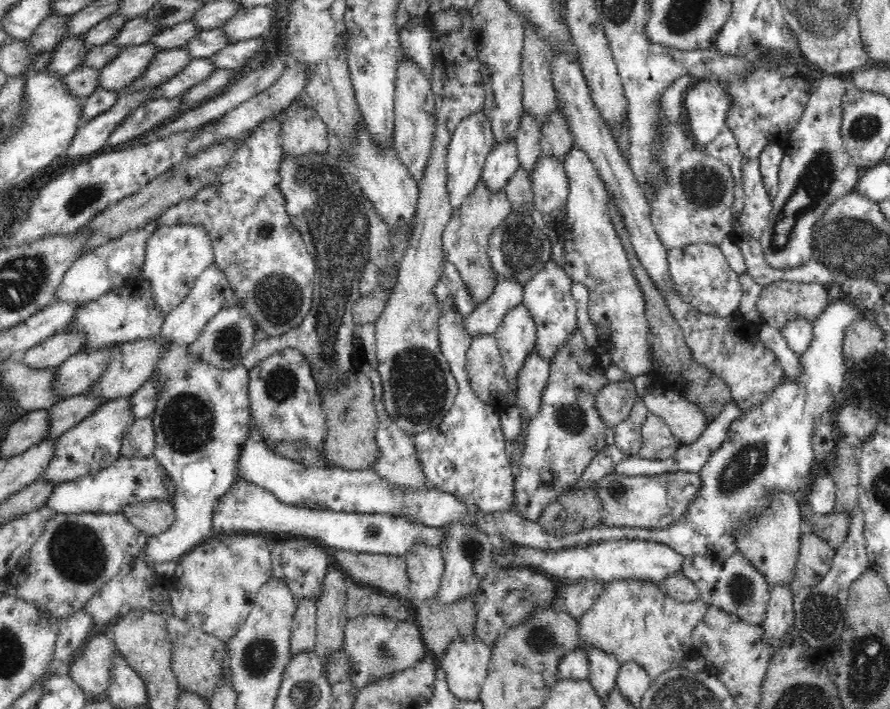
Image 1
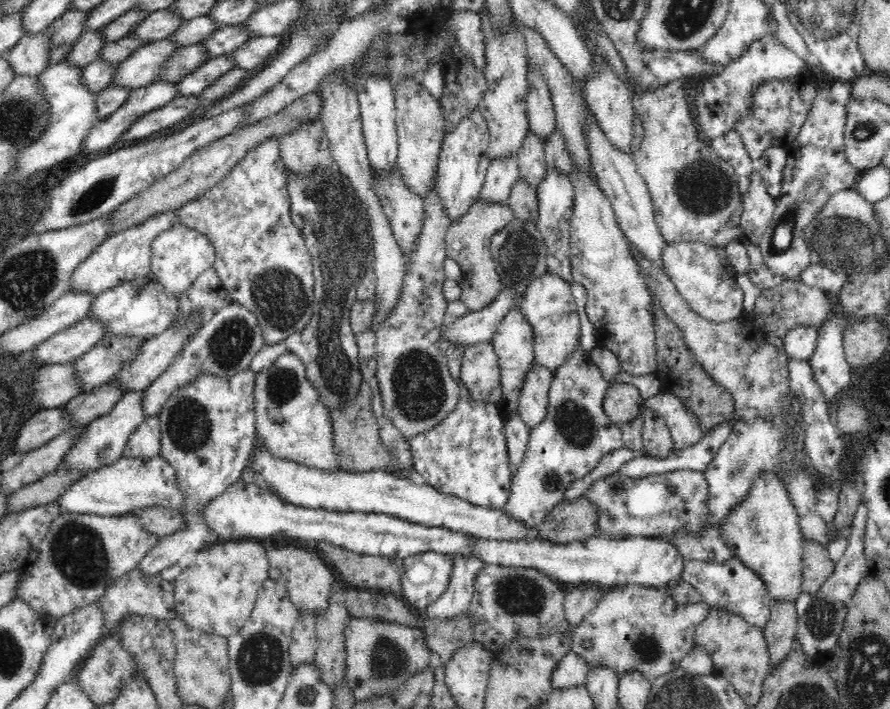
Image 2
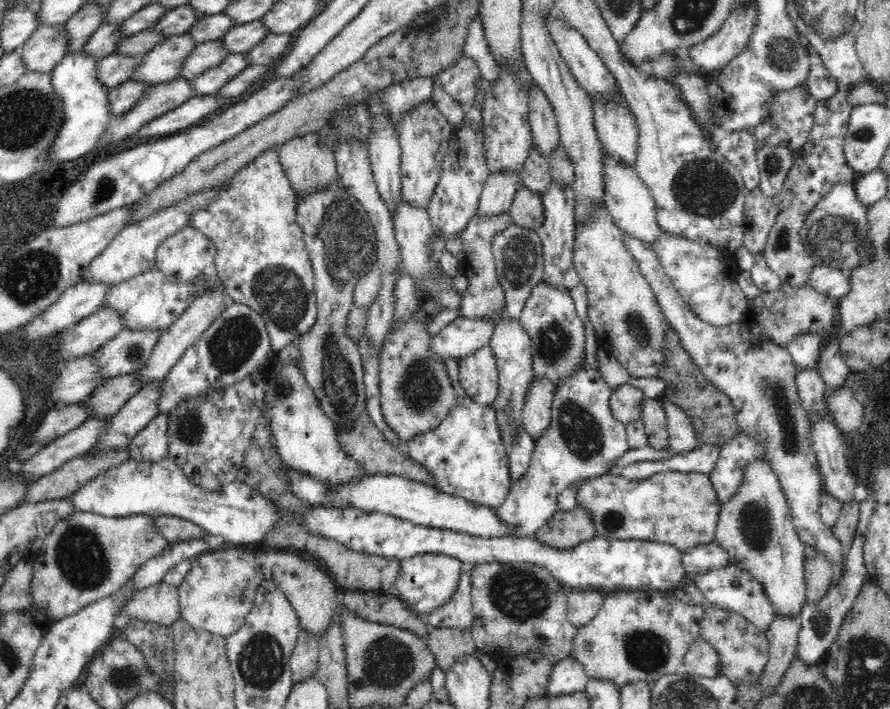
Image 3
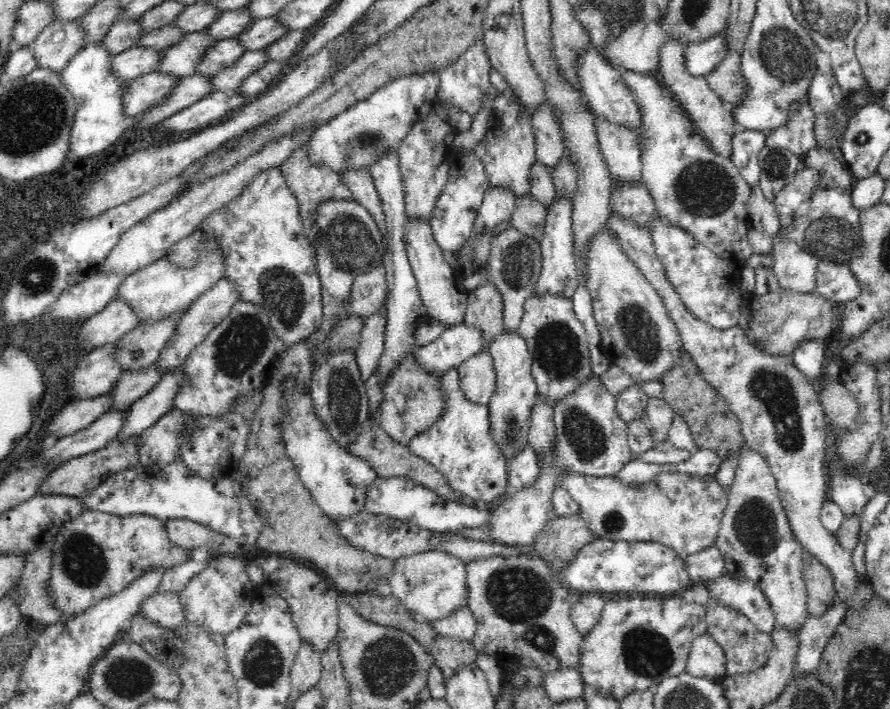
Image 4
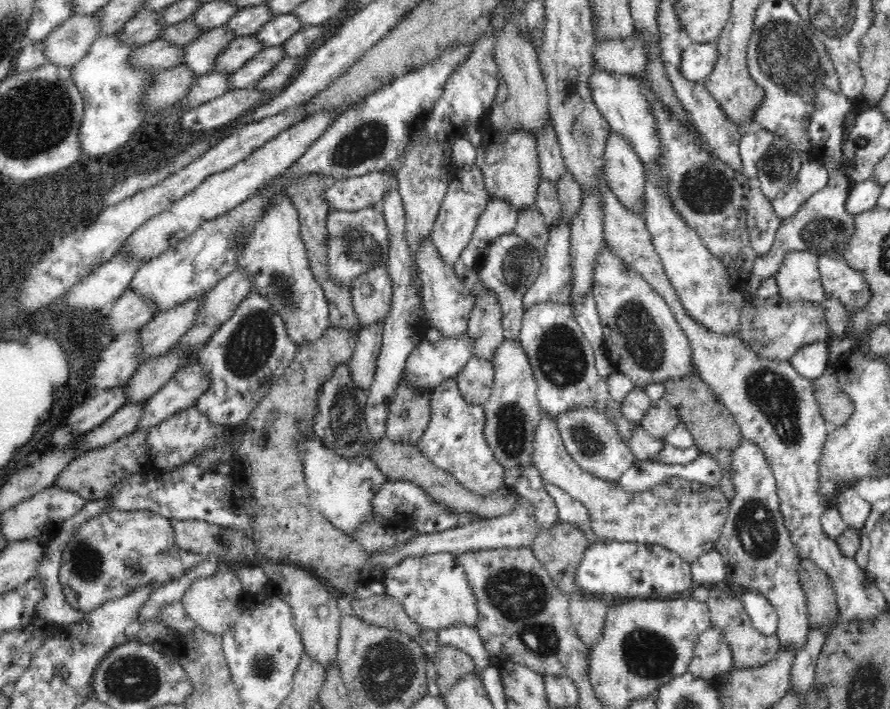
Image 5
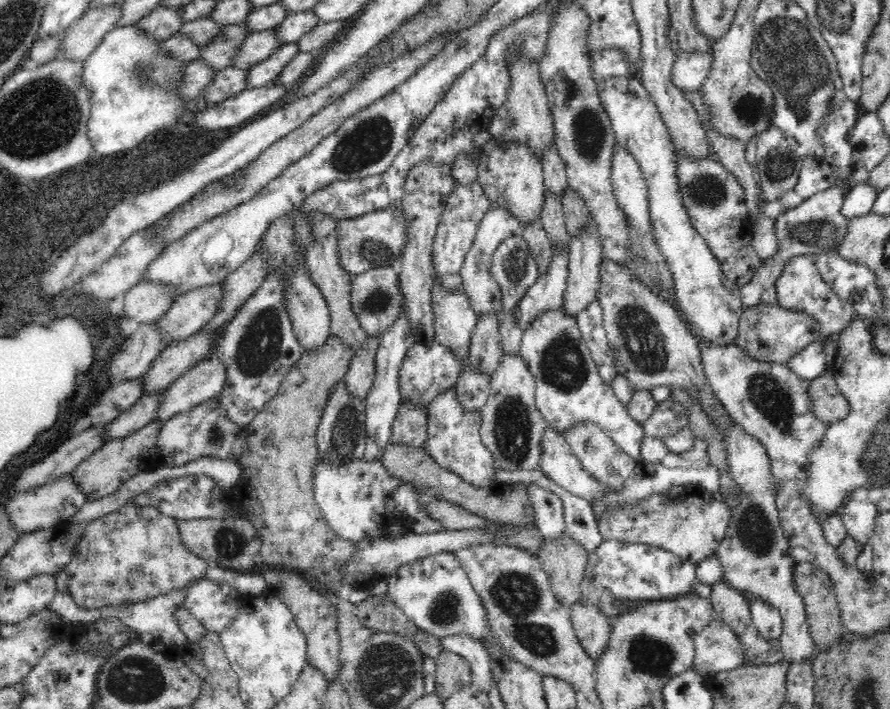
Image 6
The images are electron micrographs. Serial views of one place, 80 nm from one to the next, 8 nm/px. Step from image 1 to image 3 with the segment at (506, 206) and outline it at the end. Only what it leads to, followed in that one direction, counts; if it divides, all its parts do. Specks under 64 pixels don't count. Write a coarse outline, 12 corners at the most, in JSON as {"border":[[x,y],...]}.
{"border":[[509,212],[476,213],[445,248],[467,289],[460,314],[504,314],[492,239],[514,224]]}

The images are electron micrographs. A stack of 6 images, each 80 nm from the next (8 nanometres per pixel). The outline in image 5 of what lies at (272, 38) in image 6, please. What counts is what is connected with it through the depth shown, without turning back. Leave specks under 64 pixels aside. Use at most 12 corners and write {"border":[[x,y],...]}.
{"border":[[255,35],[234,37],[212,73],[236,72],[262,52]]}

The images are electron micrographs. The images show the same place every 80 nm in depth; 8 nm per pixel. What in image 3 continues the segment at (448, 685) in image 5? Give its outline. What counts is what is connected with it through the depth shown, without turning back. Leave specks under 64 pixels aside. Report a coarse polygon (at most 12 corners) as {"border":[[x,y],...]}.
{"border":[[430,627],[427,647],[444,672],[477,650],[471,631]]}

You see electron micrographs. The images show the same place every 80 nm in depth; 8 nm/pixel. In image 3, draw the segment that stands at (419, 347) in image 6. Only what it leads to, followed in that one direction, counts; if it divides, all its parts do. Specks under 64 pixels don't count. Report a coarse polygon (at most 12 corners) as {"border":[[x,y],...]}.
{"border":[[461,314],[433,336],[446,362],[491,341],[494,321]]}

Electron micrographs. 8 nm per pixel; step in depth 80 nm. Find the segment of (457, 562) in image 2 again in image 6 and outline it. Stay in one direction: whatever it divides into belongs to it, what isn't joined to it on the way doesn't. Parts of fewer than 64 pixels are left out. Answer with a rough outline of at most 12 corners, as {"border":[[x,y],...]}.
{"border":[[458,633],[441,640],[443,650],[464,657],[471,684],[491,689],[492,663],[480,640]]}

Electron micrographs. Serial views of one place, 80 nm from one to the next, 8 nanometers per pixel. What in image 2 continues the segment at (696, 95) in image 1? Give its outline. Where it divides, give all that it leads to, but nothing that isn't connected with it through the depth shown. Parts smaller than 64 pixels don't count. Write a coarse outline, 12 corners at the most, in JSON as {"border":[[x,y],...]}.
{"border":[[776,32],[702,82],[694,100],[710,142],[751,111],[764,81],[800,79],[807,63]]}

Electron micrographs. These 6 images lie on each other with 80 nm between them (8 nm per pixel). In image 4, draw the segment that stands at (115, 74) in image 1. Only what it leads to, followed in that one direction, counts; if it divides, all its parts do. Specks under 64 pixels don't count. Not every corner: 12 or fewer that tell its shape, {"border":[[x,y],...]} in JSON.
{"border":[[205,31],[186,33],[161,49],[156,72],[196,75],[206,48]]}

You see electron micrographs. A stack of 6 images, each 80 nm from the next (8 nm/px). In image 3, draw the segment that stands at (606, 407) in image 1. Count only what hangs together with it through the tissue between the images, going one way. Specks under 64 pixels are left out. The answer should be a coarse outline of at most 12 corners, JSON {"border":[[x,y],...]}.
{"border":[[629,383],[611,392],[614,419],[626,425],[641,419],[642,390]]}

